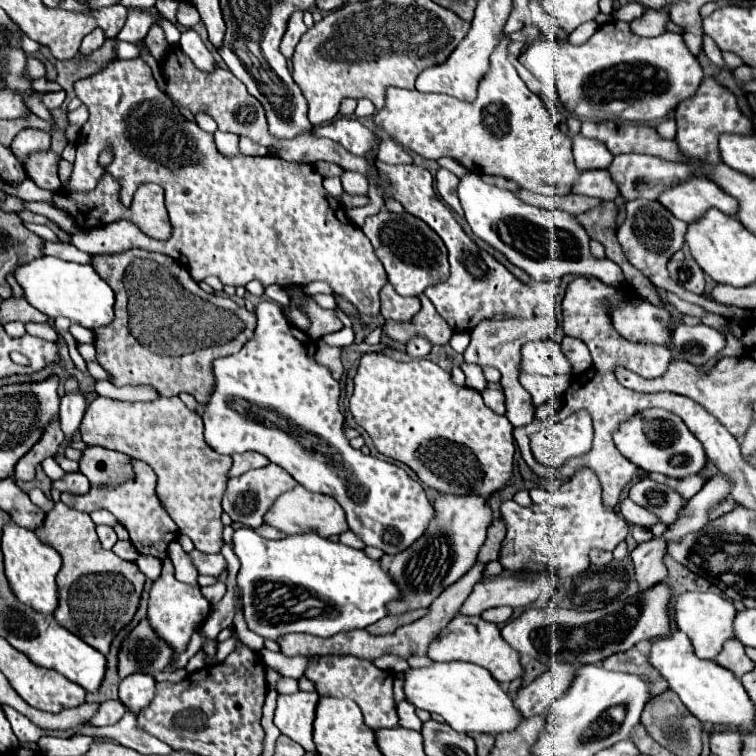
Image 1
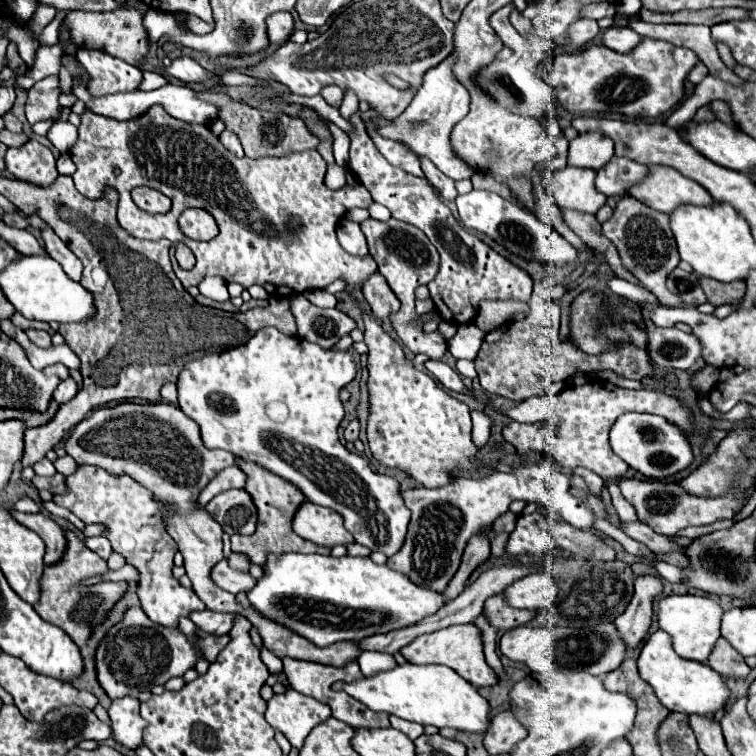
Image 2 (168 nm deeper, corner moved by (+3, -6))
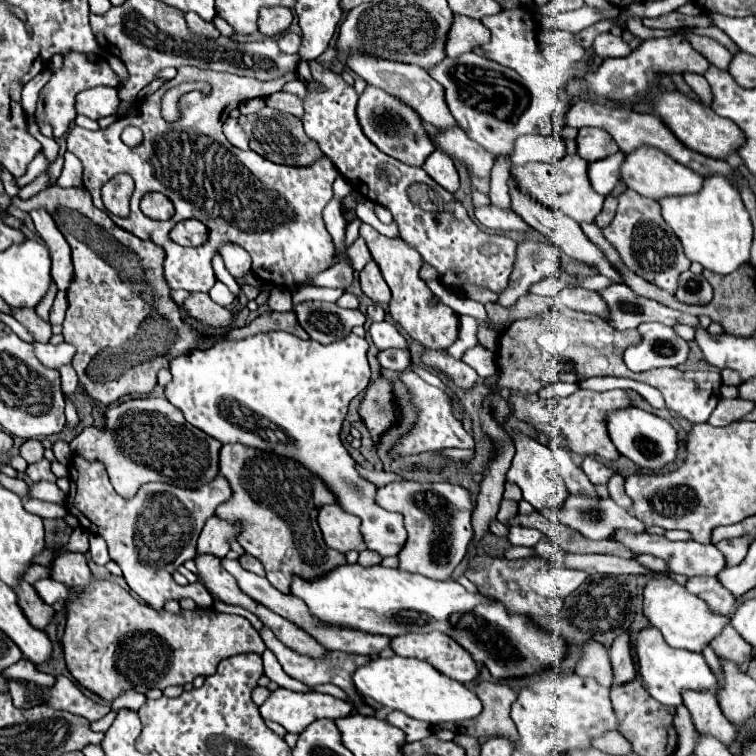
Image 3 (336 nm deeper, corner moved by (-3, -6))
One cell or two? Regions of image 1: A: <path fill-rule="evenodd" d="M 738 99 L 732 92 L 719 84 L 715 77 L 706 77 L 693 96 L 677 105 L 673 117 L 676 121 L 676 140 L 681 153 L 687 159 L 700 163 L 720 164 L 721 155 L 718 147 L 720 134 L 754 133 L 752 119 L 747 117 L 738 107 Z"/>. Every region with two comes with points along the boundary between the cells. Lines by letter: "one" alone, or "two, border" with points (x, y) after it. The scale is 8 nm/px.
A: one

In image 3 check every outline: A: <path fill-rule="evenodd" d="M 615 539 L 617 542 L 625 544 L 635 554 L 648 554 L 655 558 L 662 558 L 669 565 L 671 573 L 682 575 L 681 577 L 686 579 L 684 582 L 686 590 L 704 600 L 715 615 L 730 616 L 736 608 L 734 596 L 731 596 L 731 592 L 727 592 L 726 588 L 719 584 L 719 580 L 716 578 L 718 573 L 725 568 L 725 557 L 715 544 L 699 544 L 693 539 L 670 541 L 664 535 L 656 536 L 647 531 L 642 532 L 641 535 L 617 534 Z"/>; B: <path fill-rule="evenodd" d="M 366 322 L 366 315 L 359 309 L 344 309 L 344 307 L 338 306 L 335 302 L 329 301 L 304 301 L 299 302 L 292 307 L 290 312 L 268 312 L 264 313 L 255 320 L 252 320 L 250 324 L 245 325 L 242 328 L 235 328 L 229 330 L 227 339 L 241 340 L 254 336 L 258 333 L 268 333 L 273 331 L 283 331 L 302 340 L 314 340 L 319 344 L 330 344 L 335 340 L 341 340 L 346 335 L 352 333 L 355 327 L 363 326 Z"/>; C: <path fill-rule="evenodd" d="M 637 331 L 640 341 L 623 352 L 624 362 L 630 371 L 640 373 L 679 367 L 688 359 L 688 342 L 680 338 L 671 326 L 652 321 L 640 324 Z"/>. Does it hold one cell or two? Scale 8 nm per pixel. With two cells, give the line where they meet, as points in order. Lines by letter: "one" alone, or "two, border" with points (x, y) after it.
A: two, border (715, 577), (698, 575), (685, 578)
B: two, border (291, 311), (295, 315), (297, 323), (310, 338)
C: one

